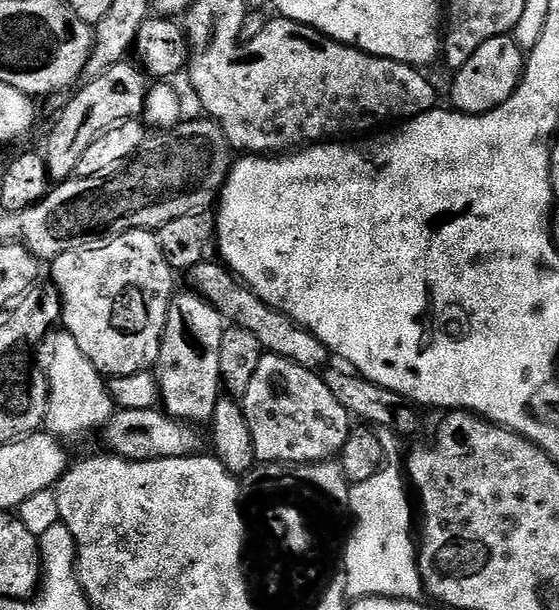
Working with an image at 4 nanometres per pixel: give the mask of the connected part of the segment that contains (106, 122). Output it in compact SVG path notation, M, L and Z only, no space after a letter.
M124 60L113 64L109 72L101 72L101 76L82 84L84 86L80 85L70 95L72 98L66 99L63 109L58 111L56 118L59 119L52 124L51 131L47 134L47 147L42 147L41 153L47 162L48 179L66 180L72 177L77 168L77 160L81 160L85 148L89 148L89 144L93 144L97 136L117 124L138 119L147 99L149 78L134 61Z

